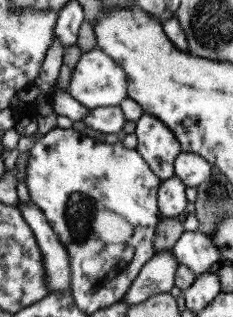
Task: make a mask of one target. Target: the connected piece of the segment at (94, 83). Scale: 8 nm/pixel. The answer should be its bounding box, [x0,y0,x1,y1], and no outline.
[68,49,129,109]

